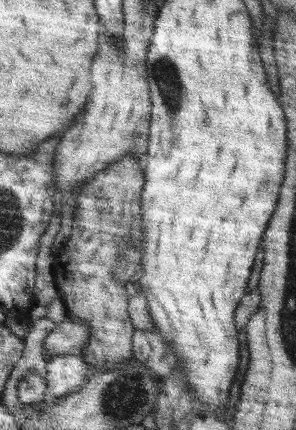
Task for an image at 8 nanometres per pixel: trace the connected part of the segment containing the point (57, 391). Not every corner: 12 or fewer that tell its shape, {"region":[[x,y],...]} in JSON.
{"region":[[80,355],[49,356],[47,390],[56,399],[91,375]]}

